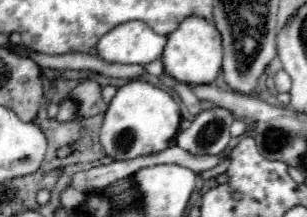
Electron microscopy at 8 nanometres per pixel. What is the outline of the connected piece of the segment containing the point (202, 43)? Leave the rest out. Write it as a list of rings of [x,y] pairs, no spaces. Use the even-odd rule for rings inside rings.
[[[187,17],[181,21],[181,25],[167,35],[167,45],[163,51],[163,63],[165,73],[181,83],[213,83],[221,71],[221,55],[223,45],[219,31],[215,29],[213,21],[207,21],[205,17]]]

